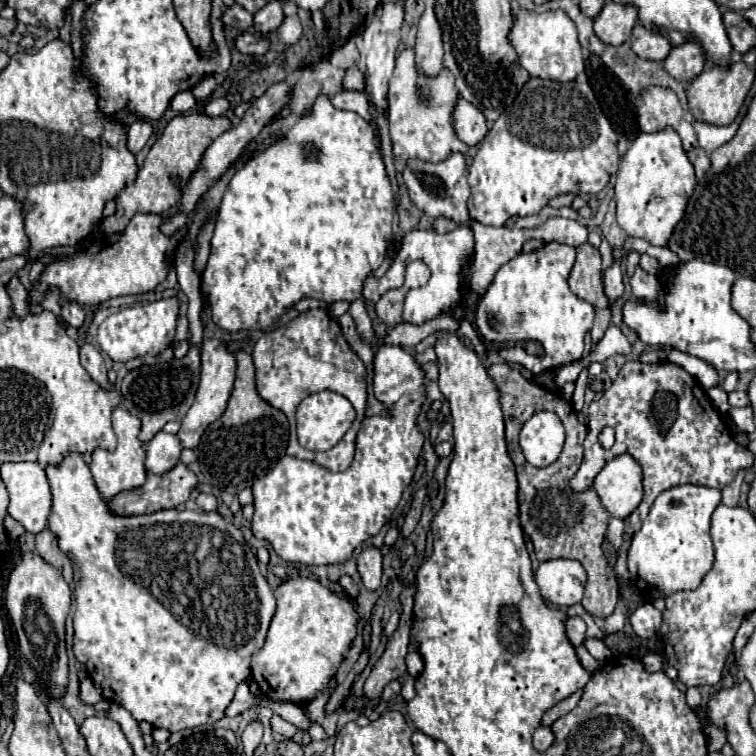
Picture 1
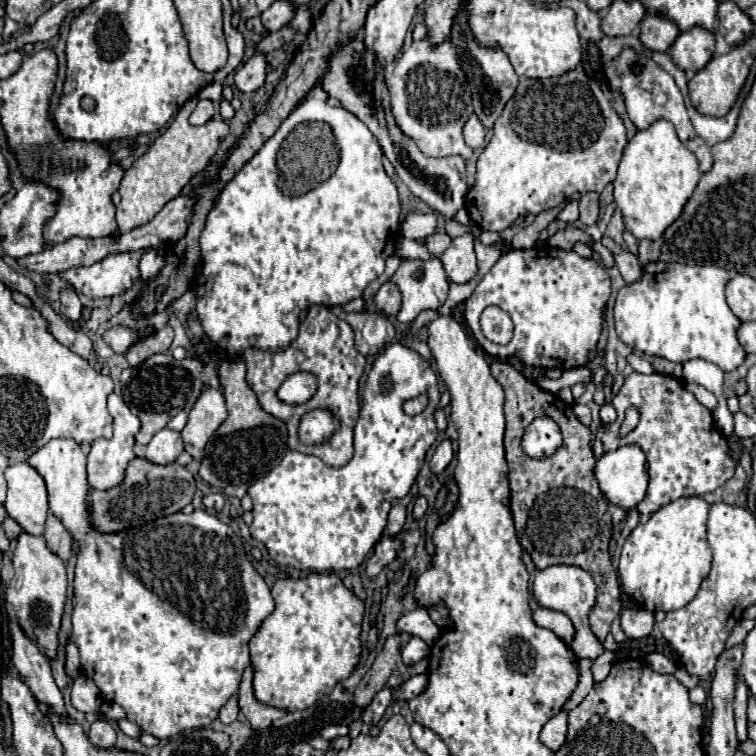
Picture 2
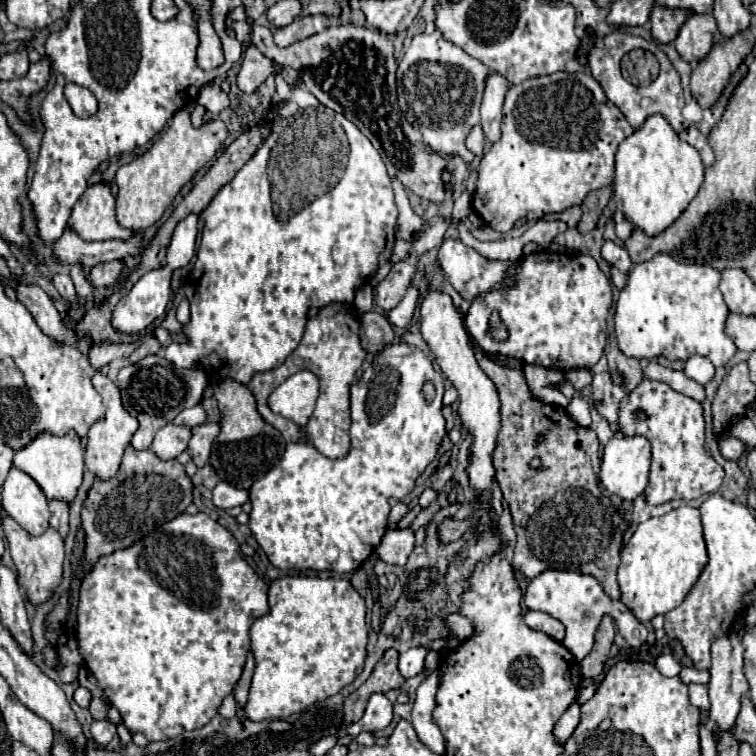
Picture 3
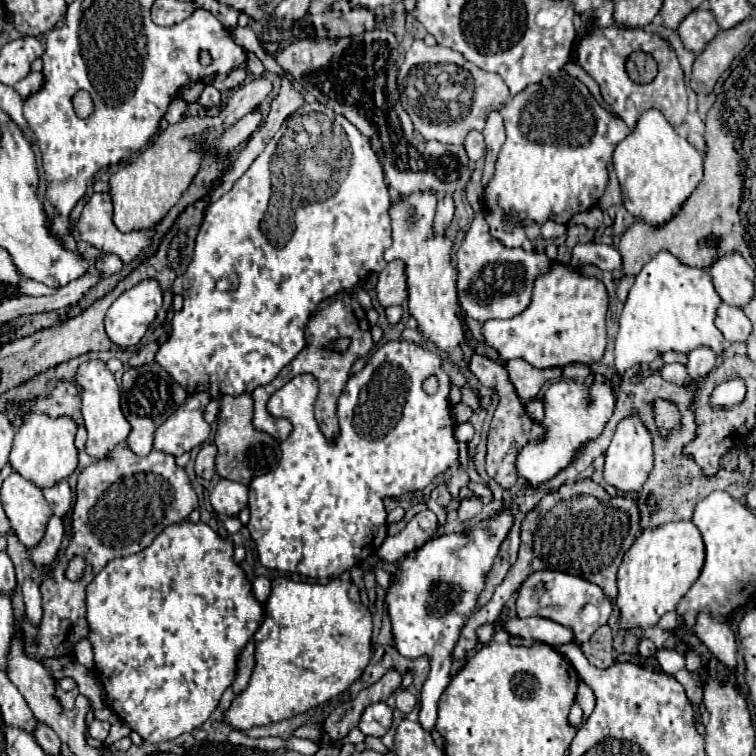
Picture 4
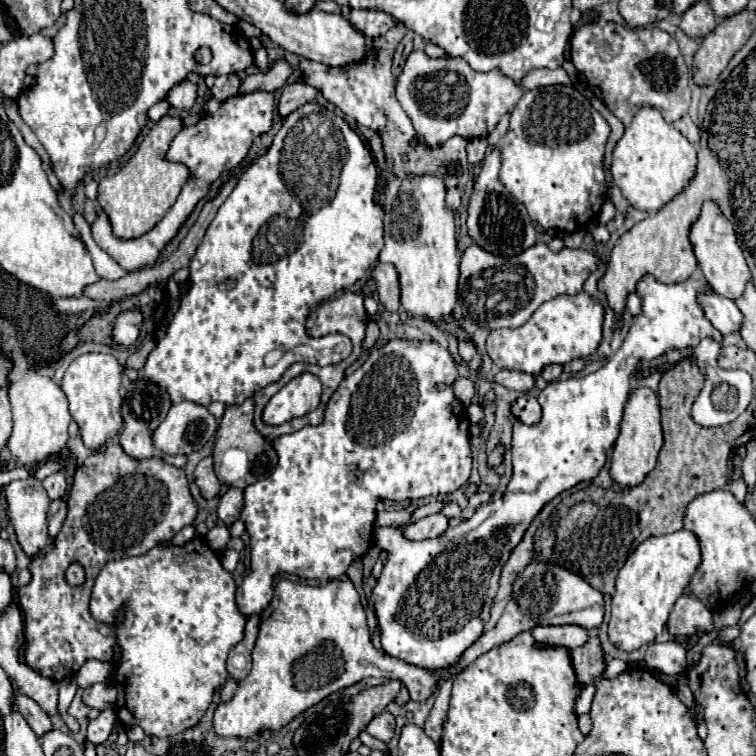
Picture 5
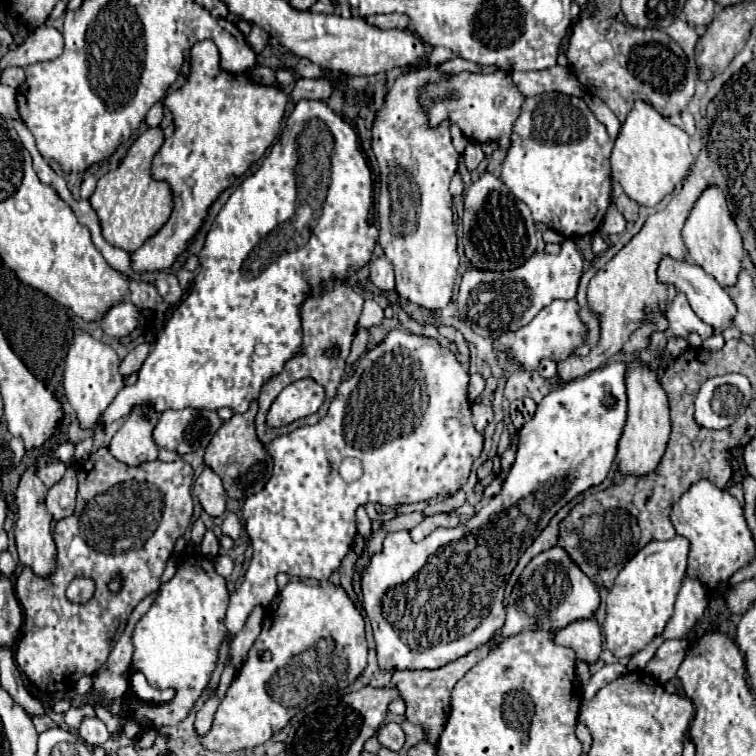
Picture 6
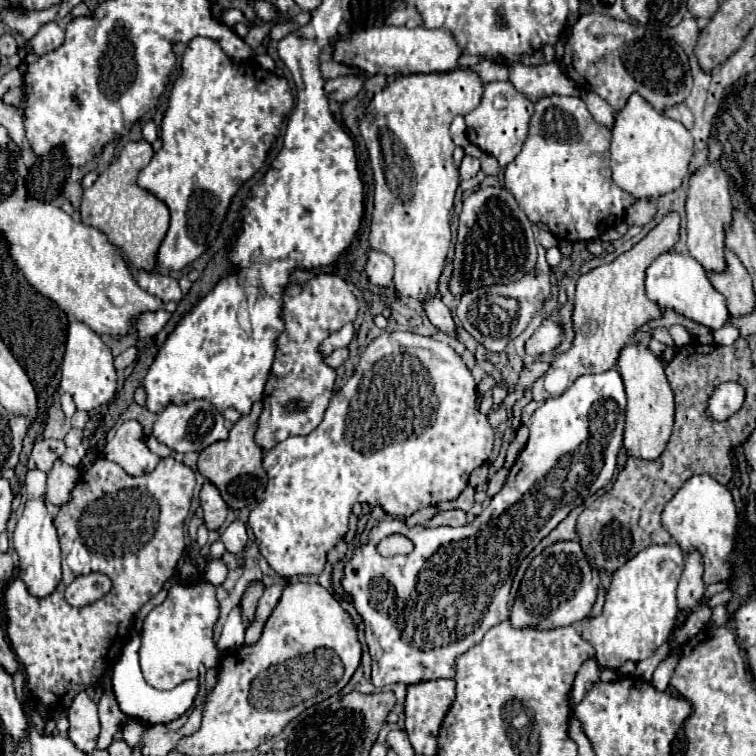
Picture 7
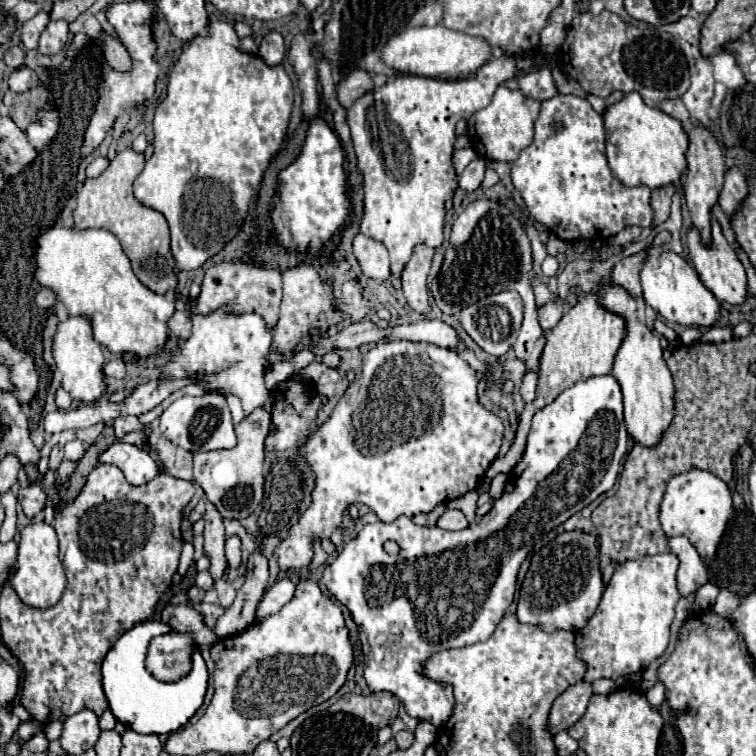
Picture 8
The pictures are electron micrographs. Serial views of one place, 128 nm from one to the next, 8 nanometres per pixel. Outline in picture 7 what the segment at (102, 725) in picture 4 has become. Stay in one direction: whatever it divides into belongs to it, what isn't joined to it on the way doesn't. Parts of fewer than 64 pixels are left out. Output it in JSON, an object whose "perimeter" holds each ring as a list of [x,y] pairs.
{"perimeter":[[[80,692],[74,698],[68,710],[68,720],[70,720],[68,738],[74,742],[78,750],[90,754],[96,748],[100,724],[98,724],[98,706],[86,692]]]}

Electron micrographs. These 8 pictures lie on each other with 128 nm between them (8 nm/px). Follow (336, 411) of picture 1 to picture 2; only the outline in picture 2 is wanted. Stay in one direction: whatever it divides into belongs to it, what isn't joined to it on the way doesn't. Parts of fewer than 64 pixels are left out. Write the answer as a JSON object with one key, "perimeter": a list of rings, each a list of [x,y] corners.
{"perimeter":[[[314,410],[302,418],[298,434],[300,440],[306,444],[320,444],[328,440],[328,436],[336,430],[336,426],[338,420],[328,410]]]}

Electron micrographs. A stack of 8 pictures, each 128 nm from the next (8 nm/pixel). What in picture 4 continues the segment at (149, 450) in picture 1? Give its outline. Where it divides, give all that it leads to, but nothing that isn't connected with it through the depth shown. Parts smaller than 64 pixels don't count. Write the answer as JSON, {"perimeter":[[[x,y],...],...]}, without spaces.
{"perimeter":[[[205,392],[188,396],[180,410],[162,422],[154,432],[154,448],[172,456],[182,456],[202,446],[210,436],[210,424],[204,420],[204,407],[212,398]]]}

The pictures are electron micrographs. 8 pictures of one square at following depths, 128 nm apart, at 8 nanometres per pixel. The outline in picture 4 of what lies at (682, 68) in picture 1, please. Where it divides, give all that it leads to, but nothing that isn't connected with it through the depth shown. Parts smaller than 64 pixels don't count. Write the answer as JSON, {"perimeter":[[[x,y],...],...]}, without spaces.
{"perimeter":[[[694,10],[678,26],[678,34],[684,46],[694,54],[702,52],[706,44],[718,34],[718,30],[720,26],[710,10]]]}

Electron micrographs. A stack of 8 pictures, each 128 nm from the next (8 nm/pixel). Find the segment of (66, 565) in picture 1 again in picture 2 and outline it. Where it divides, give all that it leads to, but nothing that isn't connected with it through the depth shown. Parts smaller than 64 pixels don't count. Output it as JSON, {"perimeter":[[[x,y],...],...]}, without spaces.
{"perimeter":[[[48,514],[44,536],[48,540],[50,550],[56,552],[64,562],[68,562],[70,548],[72,548],[72,536],[68,534],[68,530],[64,530],[64,524],[54,514]]]}

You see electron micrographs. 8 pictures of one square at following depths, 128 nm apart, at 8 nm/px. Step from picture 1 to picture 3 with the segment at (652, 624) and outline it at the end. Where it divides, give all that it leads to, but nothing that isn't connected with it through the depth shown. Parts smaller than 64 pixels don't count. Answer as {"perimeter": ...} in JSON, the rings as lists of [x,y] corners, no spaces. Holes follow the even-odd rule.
{"perimeter":[[[546,570],[530,580],[530,584],[524,592],[524,604],[528,610],[540,610],[540,612],[552,614],[554,618],[558,618],[564,624],[566,638],[562,640],[562,644],[574,654],[574,658],[578,662],[592,650],[594,632],[604,616],[612,616],[616,620],[616,624],[620,626],[620,634],[632,648],[640,648],[648,636],[648,630],[632,616],[632,612],[620,600],[608,598],[608,594],[604,594],[598,580],[592,576],[586,576],[586,574]],[[586,610],[590,612],[588,618],[584,616]]]}

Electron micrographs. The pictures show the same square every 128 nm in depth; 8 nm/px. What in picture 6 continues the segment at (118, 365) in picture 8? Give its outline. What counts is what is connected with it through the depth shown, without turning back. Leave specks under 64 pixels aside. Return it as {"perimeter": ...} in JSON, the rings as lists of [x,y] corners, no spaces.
{"perimeter":[[[138,344],[136,348],[132,348],[132,350],[128,352],[128,356],[126,356],[126,358],[122,360],[122,364],[120,364],[120,374],[122,374],[122,376],[130,376],[130,374],[138,372],[140,366],[142,366],[142,362],[144,362],[146,356],[148,356],[148,350],[150,350],[148,344]]]}

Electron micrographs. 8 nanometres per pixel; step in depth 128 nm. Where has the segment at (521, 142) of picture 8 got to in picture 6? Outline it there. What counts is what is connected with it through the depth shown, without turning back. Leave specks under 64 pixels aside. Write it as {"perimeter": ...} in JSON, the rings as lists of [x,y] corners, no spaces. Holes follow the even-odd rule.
{"perimeter":[[[496,70],[494,74],[462,72],[456,74],[450,82],[442,80],[438,84],[428,84],[422,96],[422,104],[428,110],[430,126],[438,126],[444,118],[450,118],[450,122],[460,126],[468,140],[478,144],[498,142],[500,150],[508,150],[508,146],[512,146],[512,126],[520,116],[524,96],[518,92],[510,74],[504,70]],[[496,96],[504,98],[500,106],[494,104]]]}

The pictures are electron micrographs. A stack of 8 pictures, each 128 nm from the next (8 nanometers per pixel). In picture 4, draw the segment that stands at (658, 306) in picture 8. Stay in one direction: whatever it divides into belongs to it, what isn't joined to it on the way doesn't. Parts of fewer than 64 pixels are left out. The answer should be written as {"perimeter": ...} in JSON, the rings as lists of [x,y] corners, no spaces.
{"perimeter":[[[720,304],[720,310],[716,314],[716,328],[724,334],[728,342],[746,342],[746,338],[752,332],[752,324],[742,312],[742,308]]]}

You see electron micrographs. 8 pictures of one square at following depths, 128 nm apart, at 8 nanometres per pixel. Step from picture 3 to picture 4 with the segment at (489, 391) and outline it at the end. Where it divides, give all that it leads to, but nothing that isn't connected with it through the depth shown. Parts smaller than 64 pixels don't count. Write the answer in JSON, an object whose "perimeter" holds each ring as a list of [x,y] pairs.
{"perimeter":[[[432,190],[402,196],[390,206],[392,246],[384,252],[384,260],[402,260],[406,264],[408,314],[416,318],[420,332],[430,338],[440,350],[448,352],[452,360],[462,368],[460,344],[464,340],[464,330],[456,316],[456,264],[452,258],[452,240],[446,234],[438,236],[434,232],[436,206],[438,196]]]}

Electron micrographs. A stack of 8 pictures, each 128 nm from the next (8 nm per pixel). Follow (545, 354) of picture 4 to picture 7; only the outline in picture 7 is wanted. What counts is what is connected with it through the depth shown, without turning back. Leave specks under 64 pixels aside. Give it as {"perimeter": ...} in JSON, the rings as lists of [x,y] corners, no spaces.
{"perimeter":[[[546,318],[544,326],[540,326],[534,332],[534,336],[526,342],[526,352],[532,354],[532,356],[546,354],[546,352],[554,350],[560,342],[562,342],[562,330],[556,326],[556,322]]]}

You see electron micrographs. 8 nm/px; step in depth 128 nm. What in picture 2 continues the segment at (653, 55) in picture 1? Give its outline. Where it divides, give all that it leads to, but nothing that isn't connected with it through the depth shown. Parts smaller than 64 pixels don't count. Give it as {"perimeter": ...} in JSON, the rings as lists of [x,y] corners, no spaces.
{"perimeter":[[[646,14],[644,20],[642,20],[642,34],[640,34],[640,40],[646,48],[650,50],[668,50],[676,36],[680,34],[678,26],[664,18],[664,16],[656,16],[656,14]]]}

